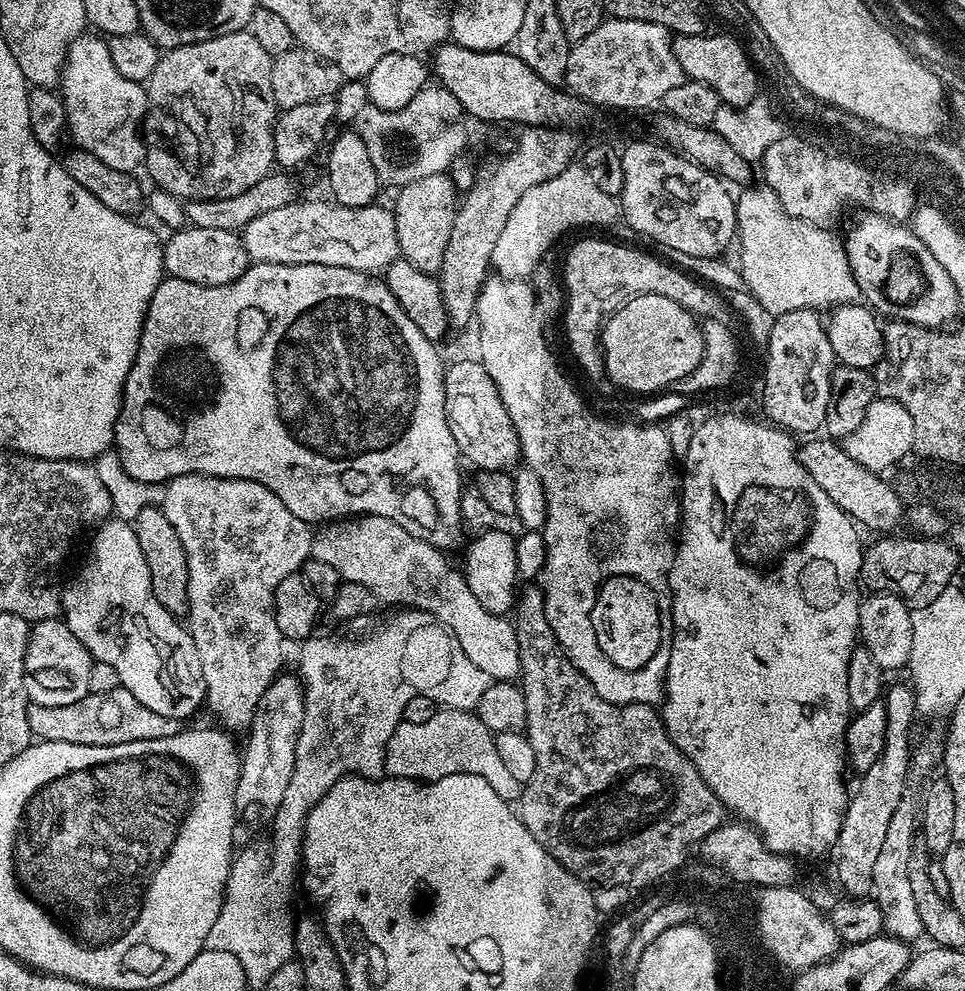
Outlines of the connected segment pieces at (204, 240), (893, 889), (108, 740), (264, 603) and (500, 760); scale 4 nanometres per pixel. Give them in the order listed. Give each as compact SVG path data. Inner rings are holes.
M177 228L171 233L164 245L164 271L173 280L185 280L202 286L222 286L242 278L242 274L250 267L248 251L244 245L243 235L239 231L231 232L228 228Z
M911 798L901 800L898 810L890 818L890 827L886 830L886 839L882 842L882 851L878 854L874 874L872 875L872 892L879 908L884 909L884 932L895 940L915 942L921 939L924 927L922 918L918 918L918 906L914 902L914 893L910 886L910 874L906 866L910 862L910 850L918 838L918 829L922 824L922 808Z
M118 687L108 693L92 693L70 702L70 706L42 706L29 703L28 721L33 737L37 741L70 742L82 746L110 746L129 744L137 740L157 740L170 738L182 730L182 723L176 714L163 712L154 714L146 710L130 690Z
M186 474L185 476L175 476L167 481L168 491L162 505L166 518L170 520L170 526L174 526L174 534L182 542L182 550L186 550L186 566L188 567L188 614L186 617L186 627L192 633L194 646L198 650L198 658L202 662L202 674L204 675L204 690L208 708L221 720L219 723L225 729L240 728L246 730L252 725L252 715L270 682L275 680L281 671L280 663L284 660L284 647L286 641L282 633L278 630L276 621L276 609L274 608L274 594L278 590L278 582L282 578L297 575L303 569L305 562L312 554L313 529L302 518L294 518L290 510L266 486L262 486L257 480L235 480L234 478L222 478L221 476L203 476L202 474Z
M441 707L427 722L397 723L385 750L384 770L389 777L427 782L446 778L450 774L478 774L494 786L498 795L509 801L519 801L522 780L512 773L500 752L488 752L497 737L476 716L475 711Z

